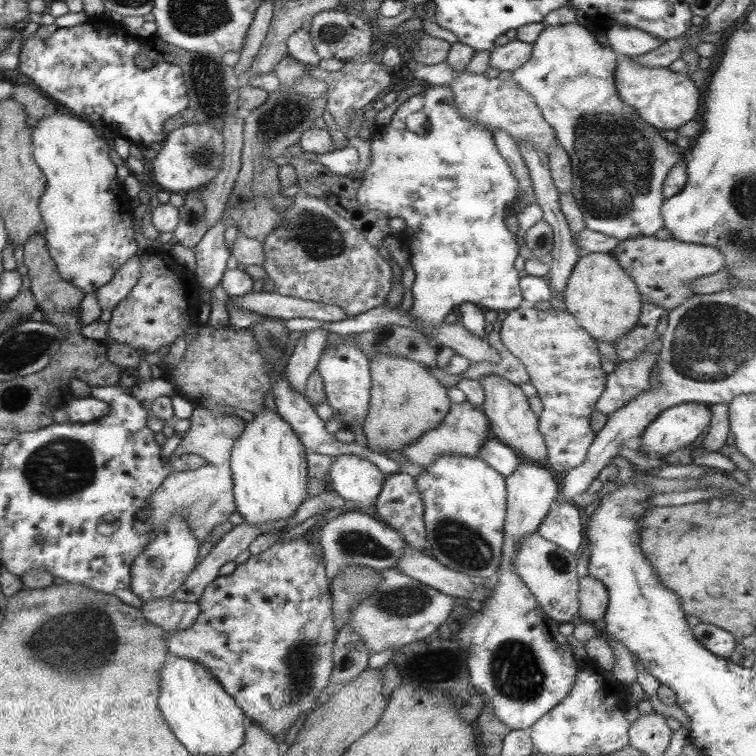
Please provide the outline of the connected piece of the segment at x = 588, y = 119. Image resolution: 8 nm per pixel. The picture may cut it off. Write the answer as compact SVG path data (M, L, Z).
M575 21L569 24L561 24L561 26L543 26L543 30L537 34L537 38L535 38L535 42L531 44L531 47L533 47L533 50L531 50L529 60L512 72L511 79L519 85L520 89L523 89L523 91L529 93L529 96L533 97L535 105L537 105L539 111L541 111L541 117L543 117L547 125L553 129L557 142L561 144L561 148L563 148L565 154L569 156L571 164L570 194L573 196L575 203L577 203L577 207L581 210L581 215L585 222L585 229L604 234L604 236L609 236L610 238L615 238L618 242L638 237L651 237L657 230L661 229L664 224L660 216L661 205L665 199L662 194L663 180L665 180L665 176L667 176L673 164L677 164L677 162L686 163L688 161L688 150L686 153L683 152L683 149L677 147L677 145L672 142L672 138L669 134L658 131L655 127L645 123L645 121L639 119L633 107L623 104L623 101L621 101L619 95L617 95L617 89L615 89L614 85L615 65L617 64L617 58L619 56L617 56L609 46L602 46L596 43L593 35L591 35L585 26L579 25Z

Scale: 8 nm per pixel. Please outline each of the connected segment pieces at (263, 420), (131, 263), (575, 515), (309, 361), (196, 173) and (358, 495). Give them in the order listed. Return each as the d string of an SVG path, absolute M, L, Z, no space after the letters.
M264 407L245 422L241 435L230 450L230 473L235 511L247 524L260 525L277 520L290 522L297 507L307 498L308 478L305 447L276 411Z
M141 252L137 253L133 258L129 258L125 264L121 264L109 282L94 292L101 310L112 309L119 300L129 294L129 291L139 279L140 268Z
M554 501L536 532L546 541L575 553L583 540L579 510L572 502Z
M315 329L307 331L303 336L297 338L295 348L287 359L284 375L287 385L291 385L295 391L307 398L307 377L316 368L319 357L324 350L325 336L328 330Z
M192 124L173 129L156 156L147 163L152 171L153 180L162 190L184 194L187 190L199 190L217 176L223 166L223 139L219 131L209 126L194 127Z
M341 454L333 458L329 466L329 482L333 492L349 502L357 502L357 507L369 506L381 491L386 476L369 460L359 458L355 454Z

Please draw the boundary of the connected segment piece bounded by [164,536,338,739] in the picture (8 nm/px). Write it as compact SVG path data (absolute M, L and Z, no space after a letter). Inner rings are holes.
M304 536L294 540L277 540L262 553L250 555L245 562L236 565L231 574L225 576L217 575L213 578L203 588L199 600L195 602L197 607L199 607L199 614L195 622L189 628L180 631L165 632L164 636L165 644L171 657L191 659L191 661L201 663L211 673L211 677L221 685L222 690L230 698L233 698L233 701L241 708L243 715L251 718L254 724L258 724L264 732L275 736L277 739L280 739L287 733L293 721L296 721L301 716L306 717L310 711L325 702L325 700L320 698L320 693L327 687L327 681L329 681L329 675L331 675L333 666L331 651L333 651L333 641L335 641L338 631L335 628L335 624L333 624L332 600L327 588L325 566L321 564L321 561L324 561L324 558L317 558L315 556L315 548L307 542Z

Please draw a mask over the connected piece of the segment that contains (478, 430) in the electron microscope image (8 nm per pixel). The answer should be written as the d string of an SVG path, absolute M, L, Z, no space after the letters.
M467 400L461 403L450 403L449 411L441 423L435 428L425 431L413 443L403 447L400 453L403 454L407 464L417 464L421 467L429 466L429 462L433 462L433 458L437 458L437 454L445 454L445 452L475 458L479 455L481 442L485 442L489 432L488 418L480 407L471 405Z

